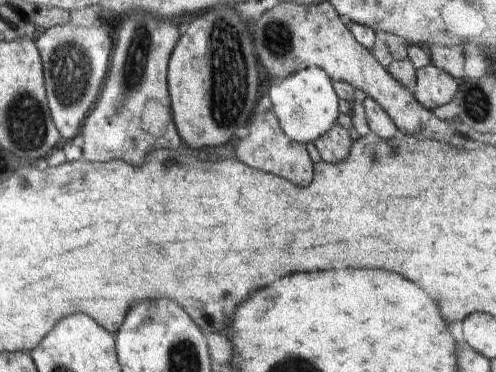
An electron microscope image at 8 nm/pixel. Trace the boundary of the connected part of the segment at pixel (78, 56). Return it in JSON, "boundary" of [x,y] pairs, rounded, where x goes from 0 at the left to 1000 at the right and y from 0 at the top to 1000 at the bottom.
{"boundary":[[[143,59],[97,75],[73,110],[85,167],[89,234],[99,269],[103,317],[127,379],[143,382],[161,358],[171,315],[208,239],[220,188],[228,113],[212,86],[216,70],[153,73]]]}

